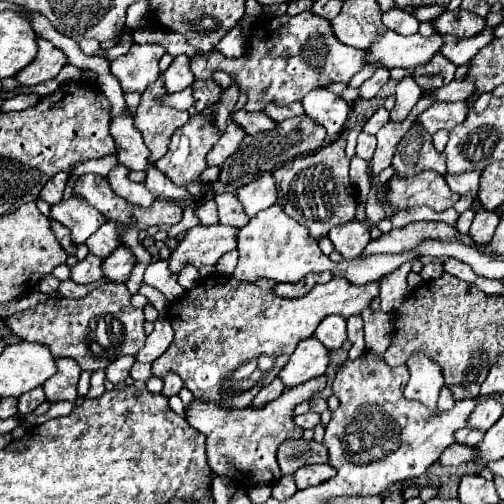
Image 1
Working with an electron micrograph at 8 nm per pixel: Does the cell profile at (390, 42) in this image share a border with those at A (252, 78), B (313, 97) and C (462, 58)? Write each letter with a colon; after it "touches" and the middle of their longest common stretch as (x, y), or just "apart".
A: touches (365, 56)
B: apart
C: touches (442, 44)

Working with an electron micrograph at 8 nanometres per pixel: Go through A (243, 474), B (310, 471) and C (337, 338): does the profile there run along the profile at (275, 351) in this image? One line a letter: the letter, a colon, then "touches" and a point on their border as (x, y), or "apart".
A: touches (220, 404)
B: apart
C: touches (324, 318)

